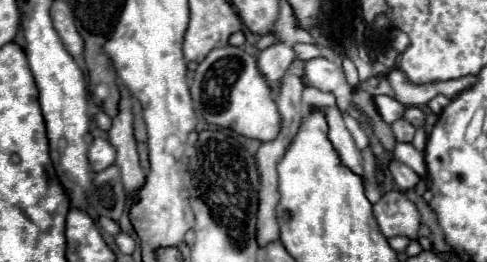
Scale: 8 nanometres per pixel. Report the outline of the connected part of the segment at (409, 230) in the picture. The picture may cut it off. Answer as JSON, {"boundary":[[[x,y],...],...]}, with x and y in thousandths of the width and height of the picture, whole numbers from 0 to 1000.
{"boundary":[[[821,725],[793,733],[768,779],[768,824],[772,824],[780,885],[793,908],[842,901],[850,916],[862,870],[862,817],[854,786]]]}

